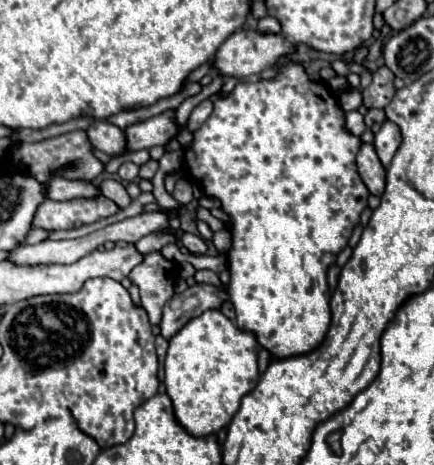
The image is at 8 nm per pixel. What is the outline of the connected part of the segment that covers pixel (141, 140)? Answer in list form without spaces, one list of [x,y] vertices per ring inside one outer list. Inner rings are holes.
[[[165,111],[147,121],[129,125],[125,129],[127,151],[139,151],[139,149],[149,149],[153,145],[165,145],[177,133],[179,129],[175,125],[175,113]]]

